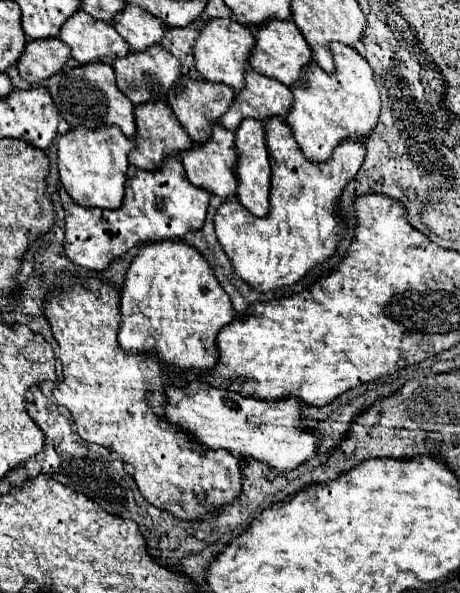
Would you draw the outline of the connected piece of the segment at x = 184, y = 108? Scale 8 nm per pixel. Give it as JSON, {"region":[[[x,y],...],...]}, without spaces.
{"region":[[[182,75],[182,79],[178,81],[178,87],[174,87],[174,91],[170,91],[170,95],[168,95],[168,103],[170,103],[176,119],[180,121],[180,125],[186,129],[186,133],[196,143],[204,143],[210,139],[210,125],[216,123],[220,119],[220,115],[232,105],[232,99],[234,99],[234,91],[228,85],[210,83],[210,81],[202,81],[202,79],[190,79],[188,75]]]}

